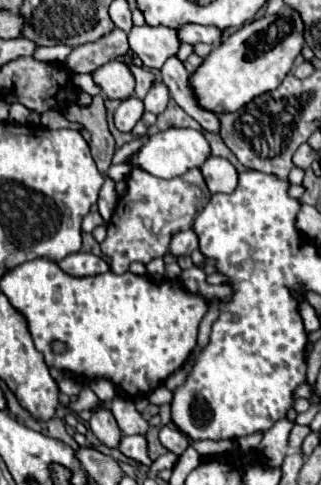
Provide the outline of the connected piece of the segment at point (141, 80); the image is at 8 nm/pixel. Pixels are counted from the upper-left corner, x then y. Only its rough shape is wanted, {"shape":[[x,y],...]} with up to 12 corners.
{"shape":[[128,56],[118,58],[136,78],[136,96],[144,98],[158,80],[154,72],[132,66]]}

